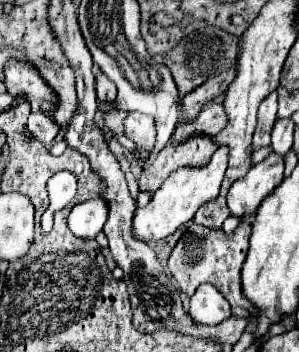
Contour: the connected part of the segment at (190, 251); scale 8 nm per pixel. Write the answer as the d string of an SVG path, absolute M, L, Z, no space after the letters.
M242 221L232 233L224 233L222 229L214 231L214 229L202 229L202 225L190 225L180 241L176 243L176 247L170 253L168 259L168 269L172 273L172 277L178 281L180 289L186 295L192 295L200 283L212 283L226 299L230 305L240 305L244 309L248 309L250 313L256 313L258 309L254 309L254 305L250 305L250 301L246 301L246 295L242 293L242 281L240 281L240 269L244 265L246 259L246 251L248 251L248 237L250 237L250 223Z

